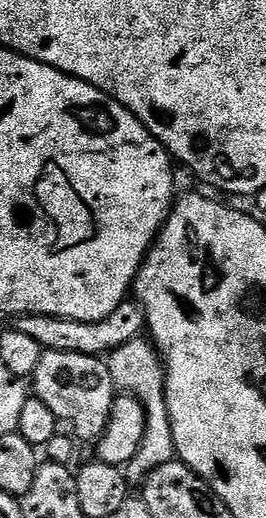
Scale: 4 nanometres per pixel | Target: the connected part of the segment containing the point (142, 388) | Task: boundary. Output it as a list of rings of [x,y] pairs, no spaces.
[[[144,337],[130,340],[110,352],[106,364],[115,388],[119,392],[136,396],[145,409],[146,425],[140,449],[137,450],[136,457],[124,469],[126,479],[132,485],[140,485],[161,465],[173,462],[177,456],[171,417],[168,415],[165,364],[153,342]]]

